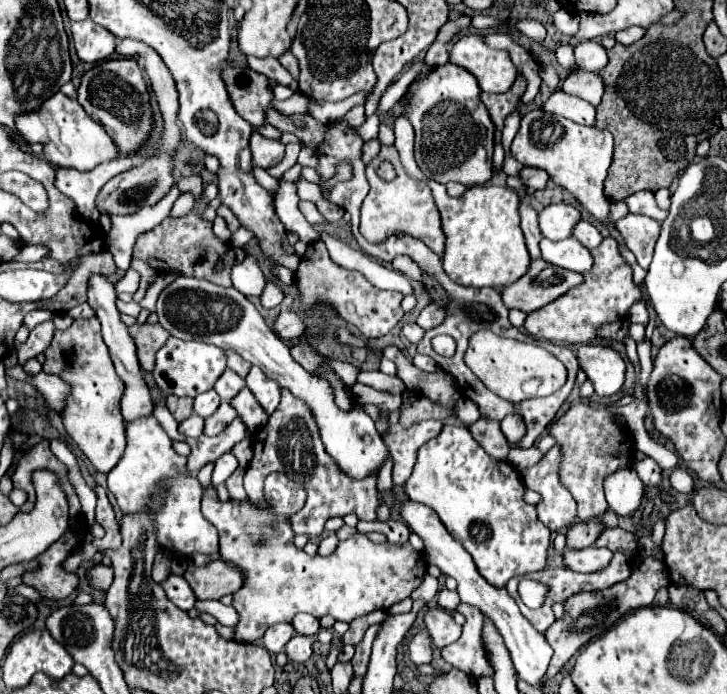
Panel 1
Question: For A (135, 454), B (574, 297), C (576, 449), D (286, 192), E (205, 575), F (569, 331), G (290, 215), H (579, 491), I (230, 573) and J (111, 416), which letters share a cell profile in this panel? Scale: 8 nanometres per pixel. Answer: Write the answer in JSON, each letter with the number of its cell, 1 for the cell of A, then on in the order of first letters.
{"A":1,"B":2,"C":3,"D":4,"E":5,"F":2,"G":4,"H":3,"I":5,"J":6}

